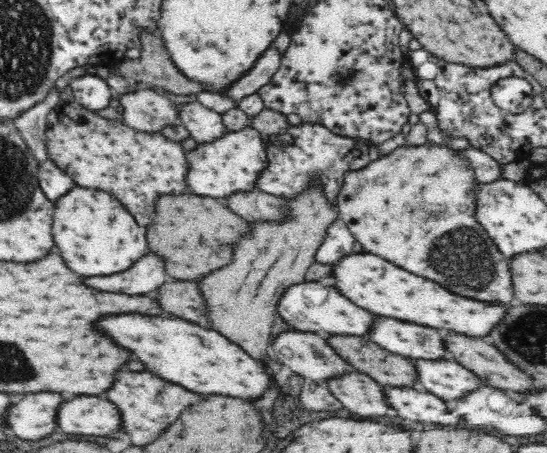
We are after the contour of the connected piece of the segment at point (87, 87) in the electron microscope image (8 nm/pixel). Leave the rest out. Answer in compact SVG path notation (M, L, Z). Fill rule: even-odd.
M97 74L72 78L69 86L72 88L75 102L92 112L104 110L112 104L112 90L106 79L102 79Z

